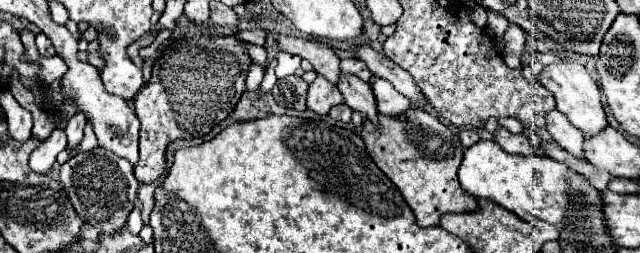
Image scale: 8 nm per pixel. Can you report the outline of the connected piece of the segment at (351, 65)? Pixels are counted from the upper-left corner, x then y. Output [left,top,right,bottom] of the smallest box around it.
[341,57,371,81]

